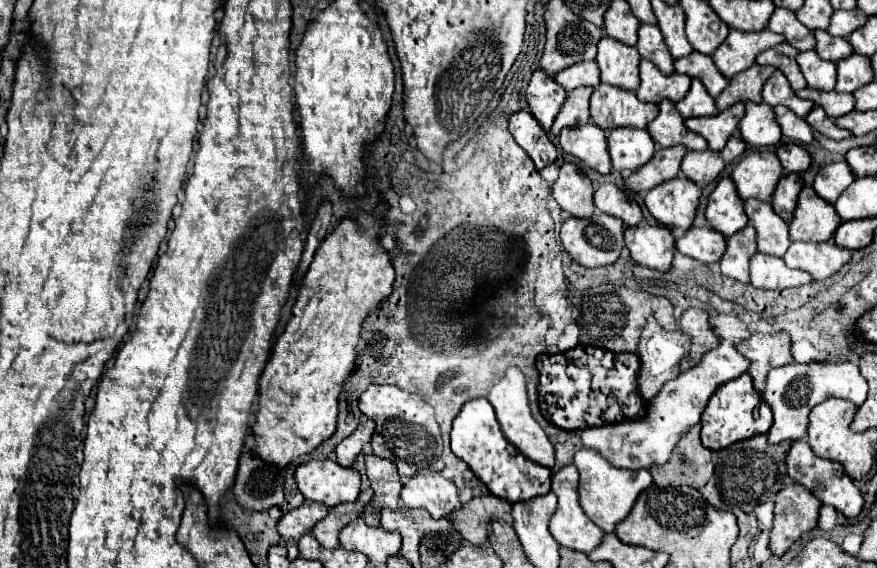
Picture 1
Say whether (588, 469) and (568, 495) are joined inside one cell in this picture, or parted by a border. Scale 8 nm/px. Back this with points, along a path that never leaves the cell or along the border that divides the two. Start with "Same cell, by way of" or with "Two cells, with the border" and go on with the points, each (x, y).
Two cells, with the border (573, 463), (579, 472), (578, 493), (580, 506), (586, 513), (586, 516), (605, 533)

